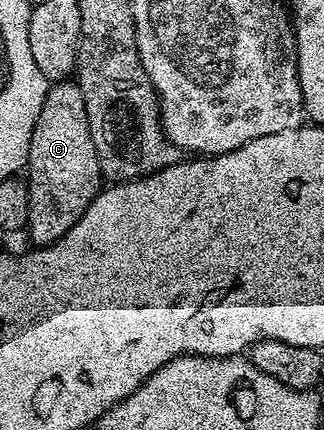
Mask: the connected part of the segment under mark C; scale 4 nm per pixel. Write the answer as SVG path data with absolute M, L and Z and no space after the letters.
M74 80L57 81L48 88L29 139L25 180L29 195L25 229L31 232L36 246L52 245L64 237L104 188L105 178L99 171L89 119L85 115L85 99Z

